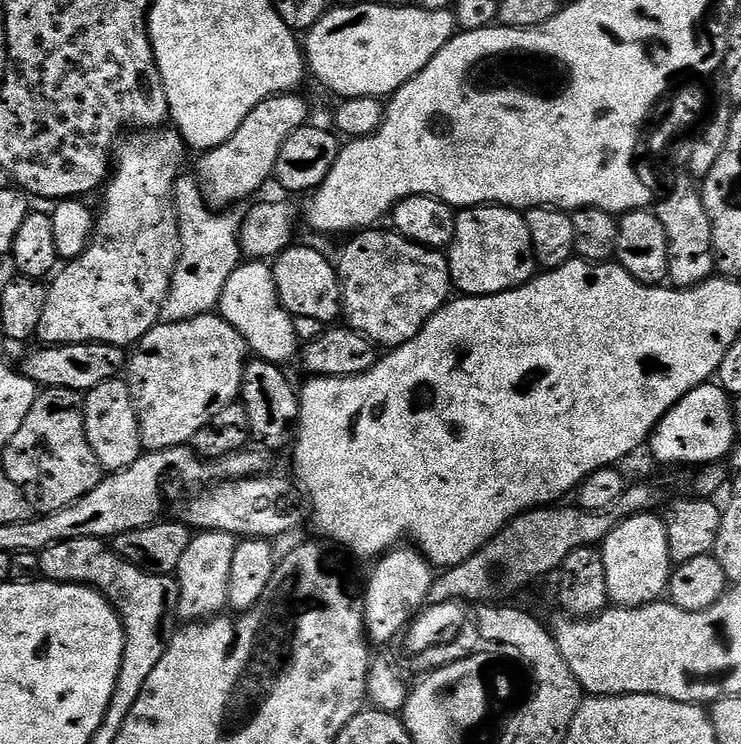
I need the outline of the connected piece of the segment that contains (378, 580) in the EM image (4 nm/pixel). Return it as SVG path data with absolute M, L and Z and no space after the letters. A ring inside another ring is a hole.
M397 546L375 561L376 569L363 589L364 631L371 643L388 644L412 624L429 603L428 595L434 579L433 565L415 546ZM408 547L408 548L404 548Z

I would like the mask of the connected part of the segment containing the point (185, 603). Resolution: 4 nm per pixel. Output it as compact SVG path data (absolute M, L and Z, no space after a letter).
M197 531L182 562L178 562L174 579L178 590L177 617L184 622L207 622L223 613L228 608L230 590L230 566L234 562L234 550L237 537L225 532Z

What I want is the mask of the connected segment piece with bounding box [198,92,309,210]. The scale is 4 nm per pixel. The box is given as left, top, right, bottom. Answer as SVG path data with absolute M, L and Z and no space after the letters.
M286 92L266 98L234 130L234 134L222 146L209 148L200 160L198 179L204 191L204 199L216 210L228 210L239 200L252 196L267 180L273 179L278 162L278 150L282 142L294 134L294 130L305 127L308 120L308 104L296 92Z

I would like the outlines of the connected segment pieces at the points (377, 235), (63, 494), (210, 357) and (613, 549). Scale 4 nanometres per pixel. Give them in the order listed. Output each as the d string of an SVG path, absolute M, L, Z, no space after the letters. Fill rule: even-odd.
M364 230L353 235L349 239L352 241L340 252L338 271L340 289L344 292L342 316L347 327L362 334L381 349L391 350L410 342L410 338L422 330L425 322L448 303L454 285L448 269L448 257L443 251L427 248L425 244L416 244L395 230L376 231L380 230Z
M46 388L37 395L34 406L30 406L30 414L22 422L18 434L10 438L6 450L2 453L2 471L26 494L33 513L47 514L57 512L90 494L94 486L102 478L102 469L90 442L86 438L86 426L84 425L84 396L74 390L65 388Z
M219 314L153 326L126 360L128 389L140 423L141 449L157 452L191 445L194 434L214 414L240 400L242 374L249 356L242 334Z
M641 514L629 516L621 520L612 533L604 539L602 551L604 553L604 565L606 566L606 590L609 601L613 605L622 608L640 608L644 604L657 603L667 593L668 577L672 575L673 563L668 553L668 539L666 538L666 526L659 515Z

